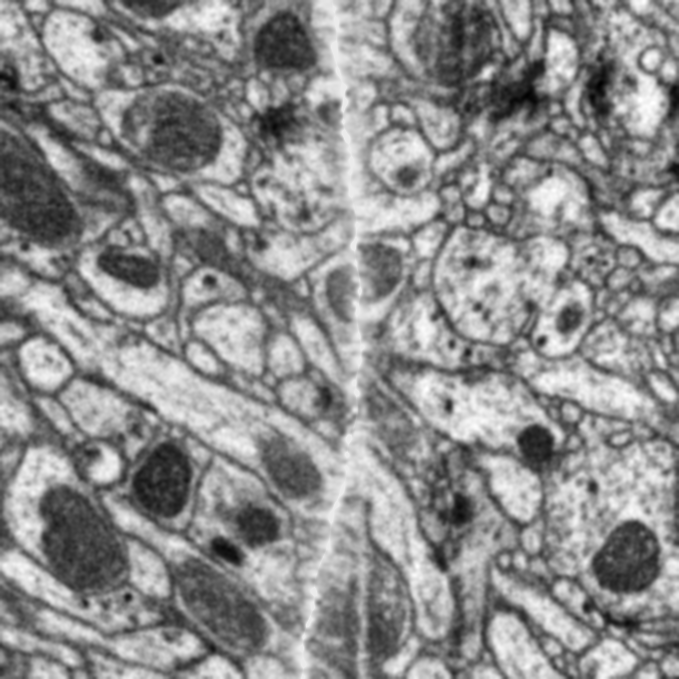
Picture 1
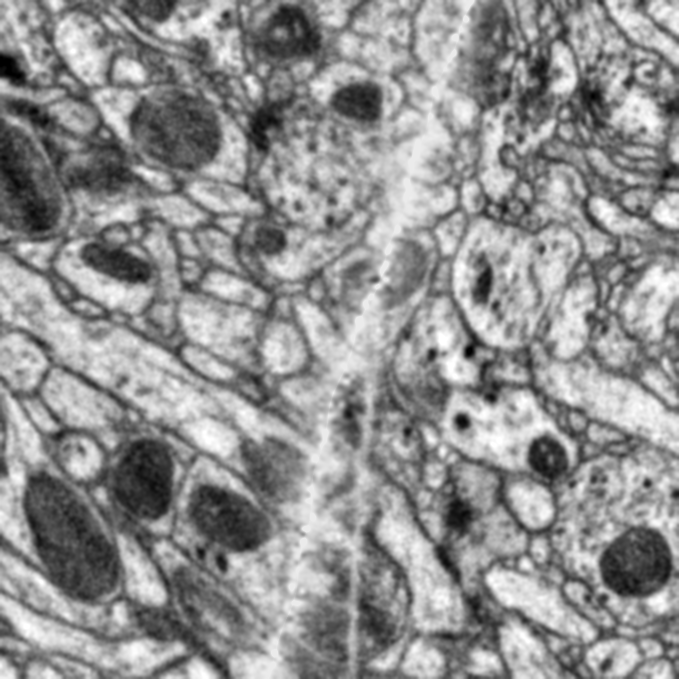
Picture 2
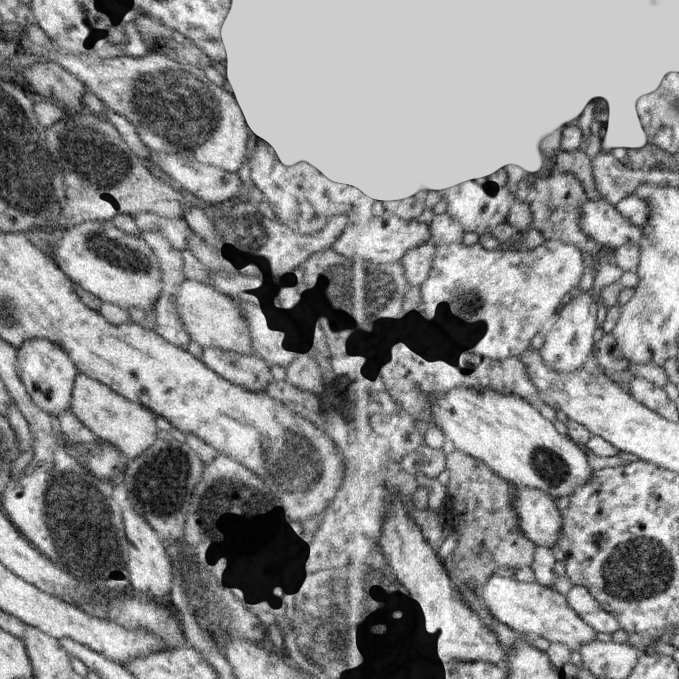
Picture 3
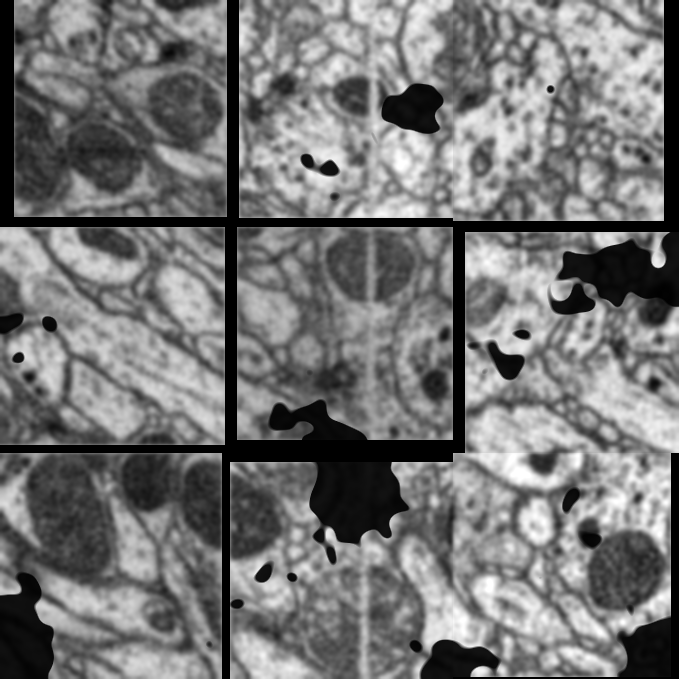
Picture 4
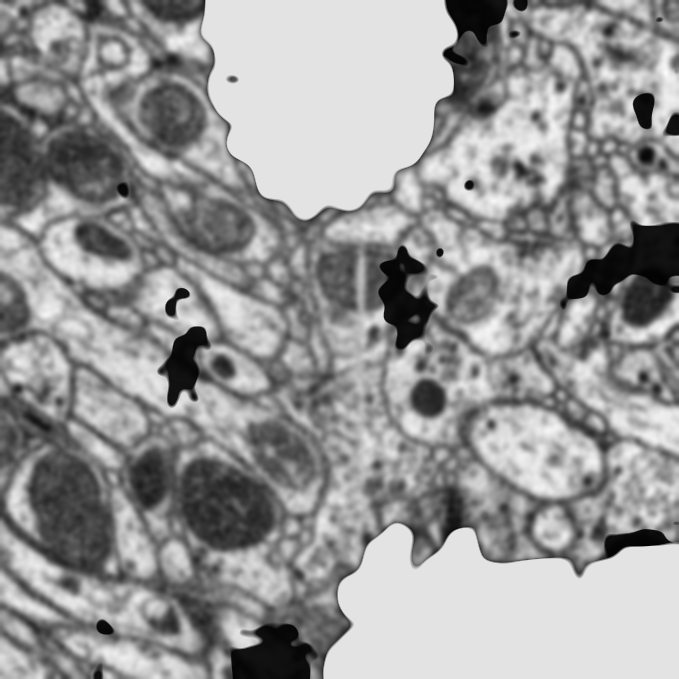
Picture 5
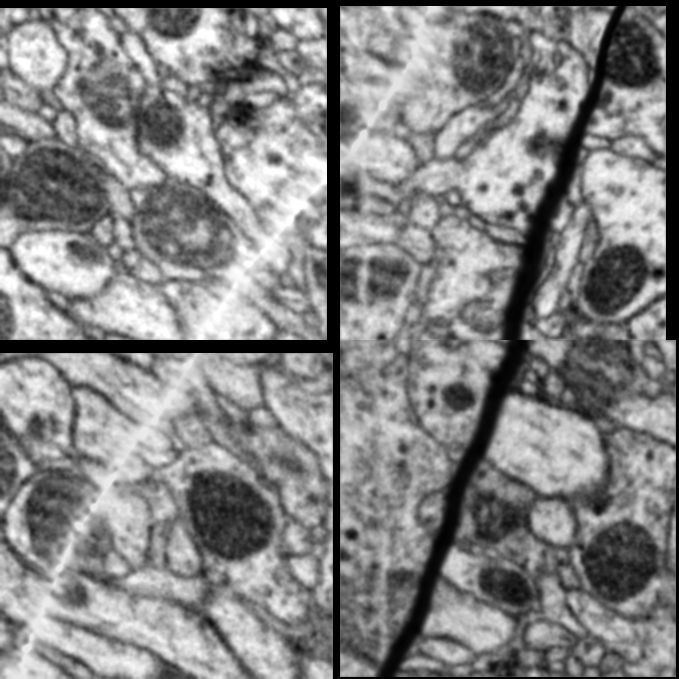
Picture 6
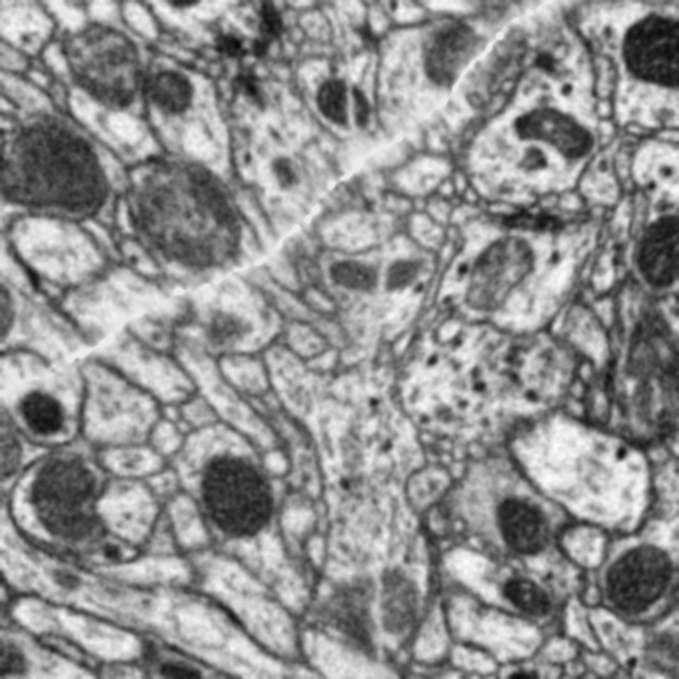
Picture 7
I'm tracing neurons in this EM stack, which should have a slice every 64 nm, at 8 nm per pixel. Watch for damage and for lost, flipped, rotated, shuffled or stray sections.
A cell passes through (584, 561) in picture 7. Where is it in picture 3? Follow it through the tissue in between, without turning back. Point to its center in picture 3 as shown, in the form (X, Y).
(542, 522)

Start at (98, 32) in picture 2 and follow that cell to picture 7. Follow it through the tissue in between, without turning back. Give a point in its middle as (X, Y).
(21, 22)

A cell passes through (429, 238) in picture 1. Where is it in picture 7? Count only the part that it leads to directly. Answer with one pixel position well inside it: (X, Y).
(423, 227)

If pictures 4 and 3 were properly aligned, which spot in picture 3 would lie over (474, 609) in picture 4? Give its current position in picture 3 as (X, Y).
(484, 613)

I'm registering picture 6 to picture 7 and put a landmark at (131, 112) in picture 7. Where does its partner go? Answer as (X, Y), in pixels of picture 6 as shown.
(130, 139)

